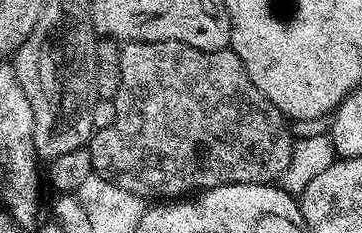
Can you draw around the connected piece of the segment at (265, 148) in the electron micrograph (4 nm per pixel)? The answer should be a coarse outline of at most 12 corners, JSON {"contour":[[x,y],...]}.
{"contour":[[123,42],[97,178],[273,184],[295,144],[234,50]]}

